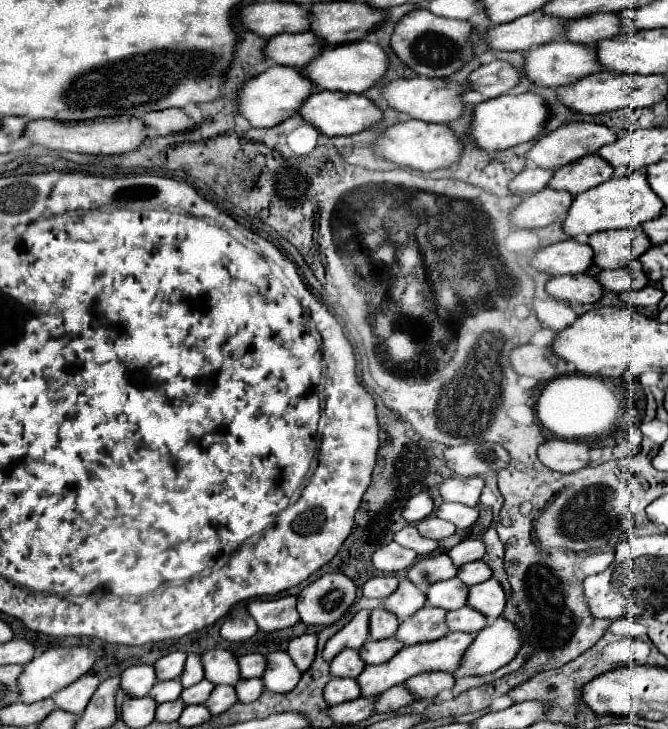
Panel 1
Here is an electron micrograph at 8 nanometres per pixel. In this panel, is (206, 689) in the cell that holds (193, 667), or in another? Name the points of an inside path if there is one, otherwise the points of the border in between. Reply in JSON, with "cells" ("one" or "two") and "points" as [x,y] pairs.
{"cells":"two","points":[[185,688],[192,687],[192,685],[196,685],[196,683],[199,683],[200,681],[202,681],[202,679],[205,678]]}

